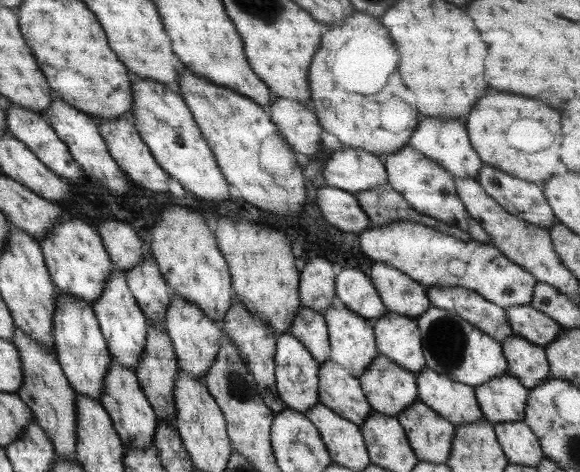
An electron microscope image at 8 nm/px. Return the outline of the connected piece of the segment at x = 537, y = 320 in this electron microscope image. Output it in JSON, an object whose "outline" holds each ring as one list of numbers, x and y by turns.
{"outline":[[512,305,504,315,514,336,542,348,552,344,562,330,554,320,529,305]]}

